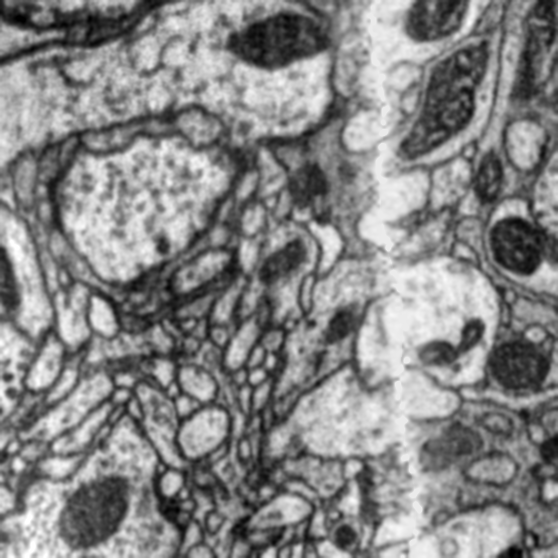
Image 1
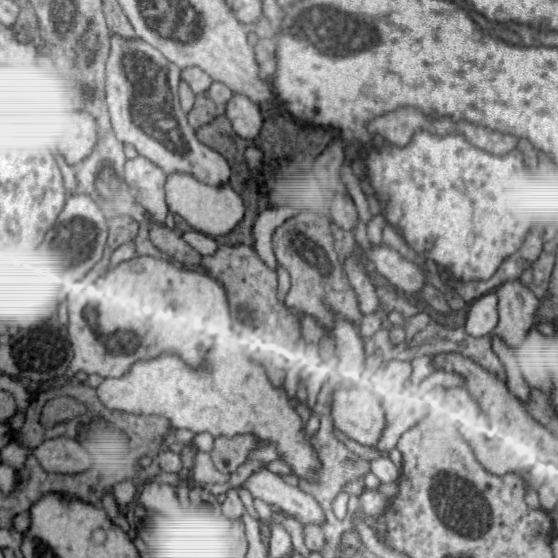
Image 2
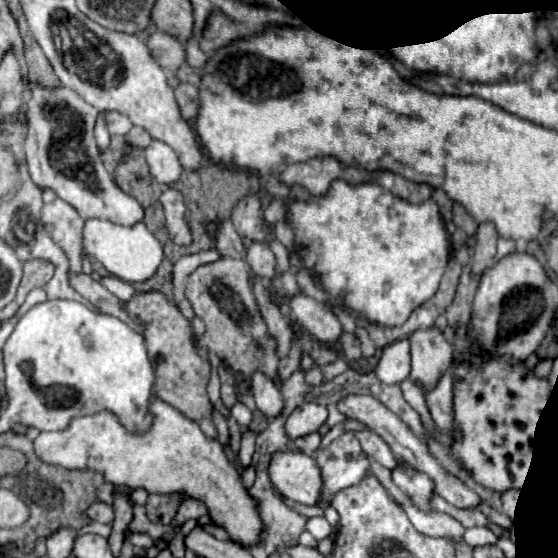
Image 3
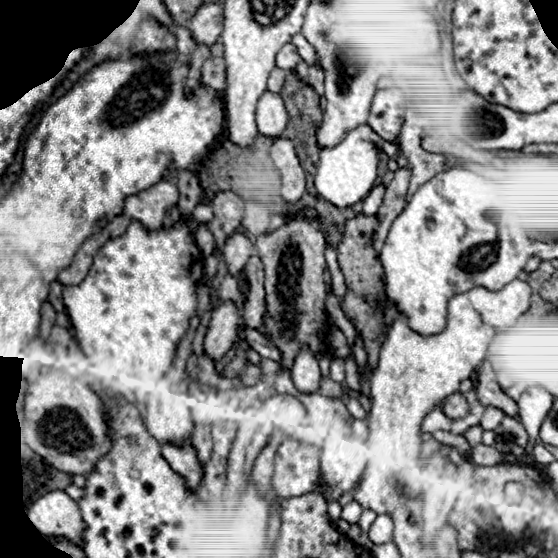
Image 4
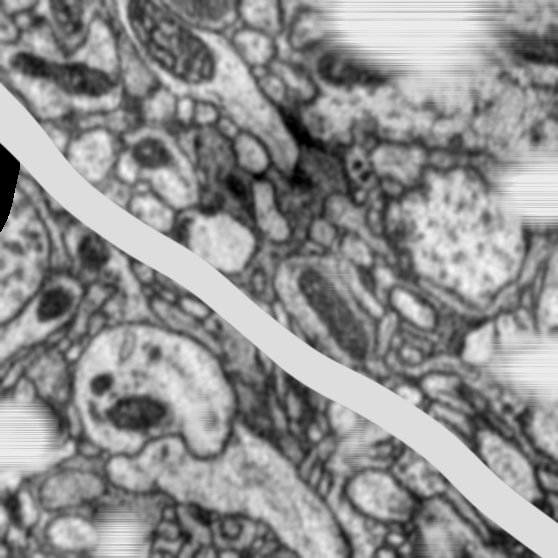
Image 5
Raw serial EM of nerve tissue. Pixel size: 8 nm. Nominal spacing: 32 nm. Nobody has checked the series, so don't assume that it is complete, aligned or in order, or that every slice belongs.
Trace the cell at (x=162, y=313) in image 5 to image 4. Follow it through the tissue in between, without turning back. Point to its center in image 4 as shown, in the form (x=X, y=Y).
(x=396, y=196)

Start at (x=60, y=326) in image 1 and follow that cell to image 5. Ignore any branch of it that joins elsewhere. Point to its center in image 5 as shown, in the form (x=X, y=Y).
(x=514, y=331)

